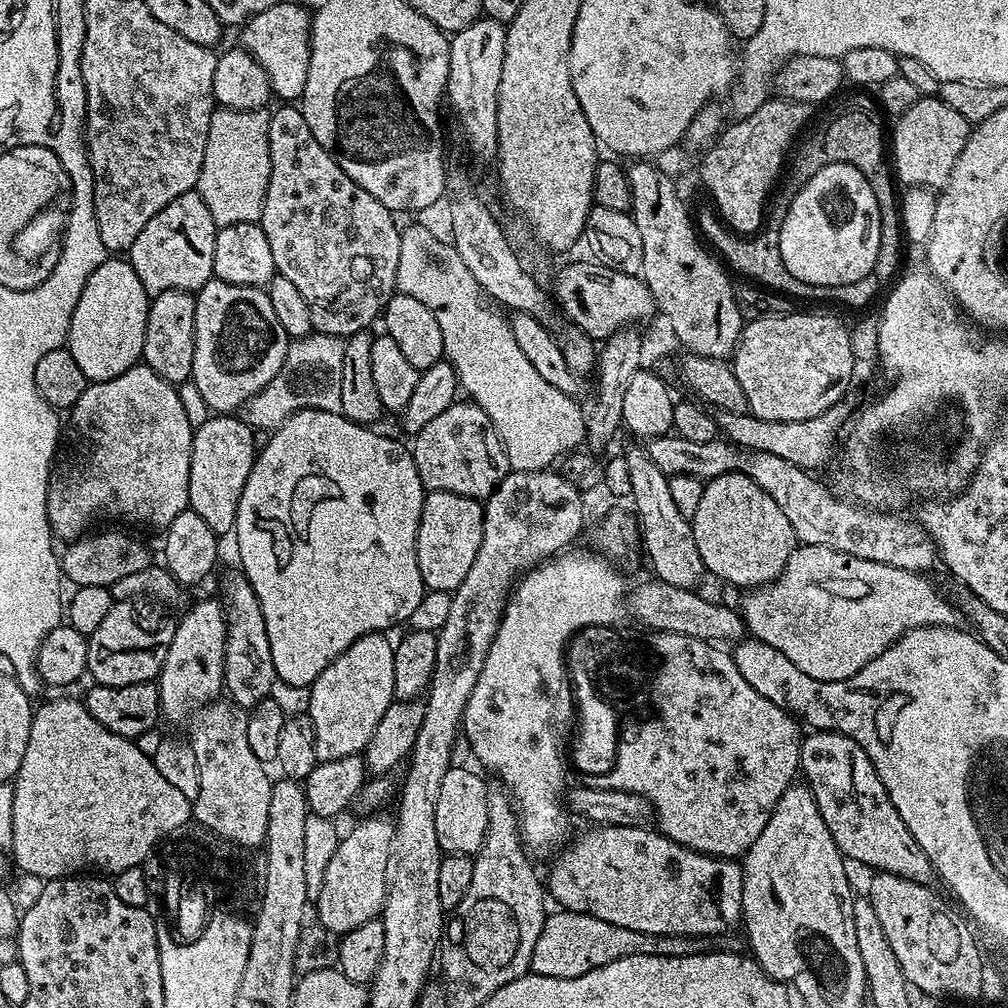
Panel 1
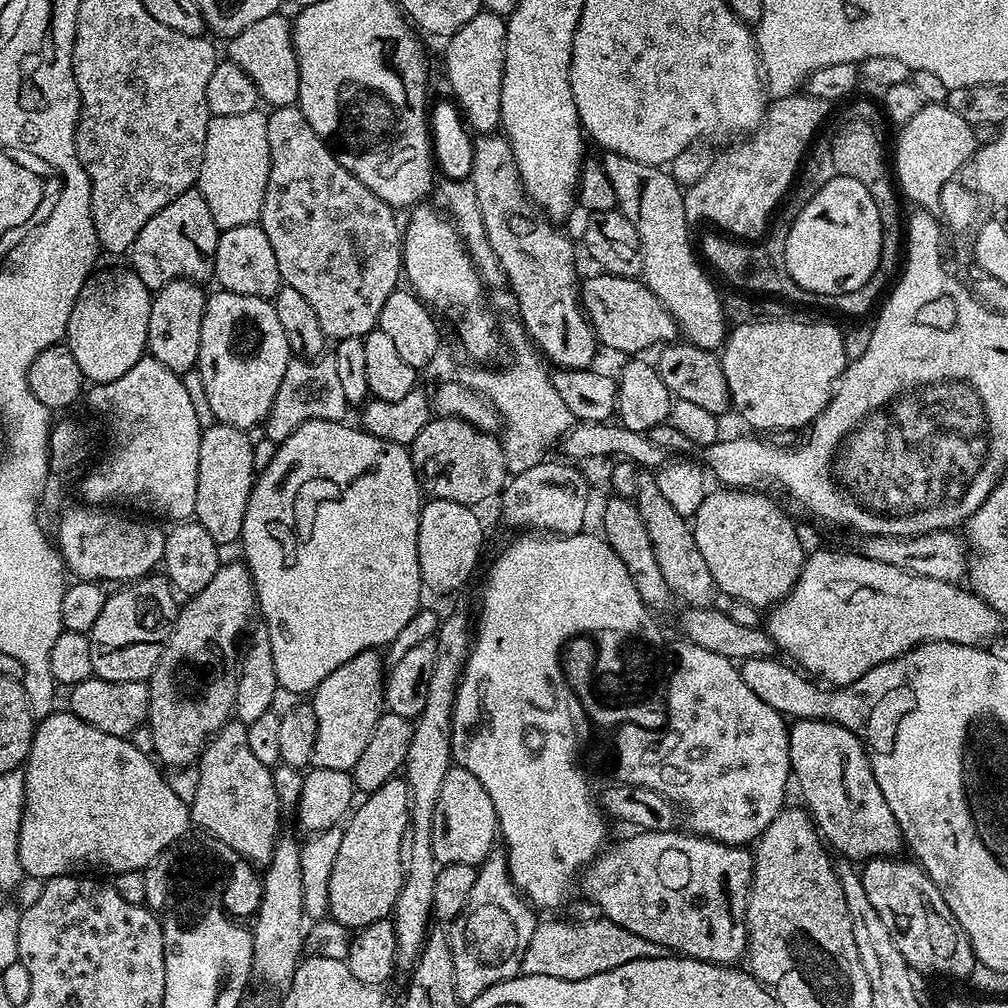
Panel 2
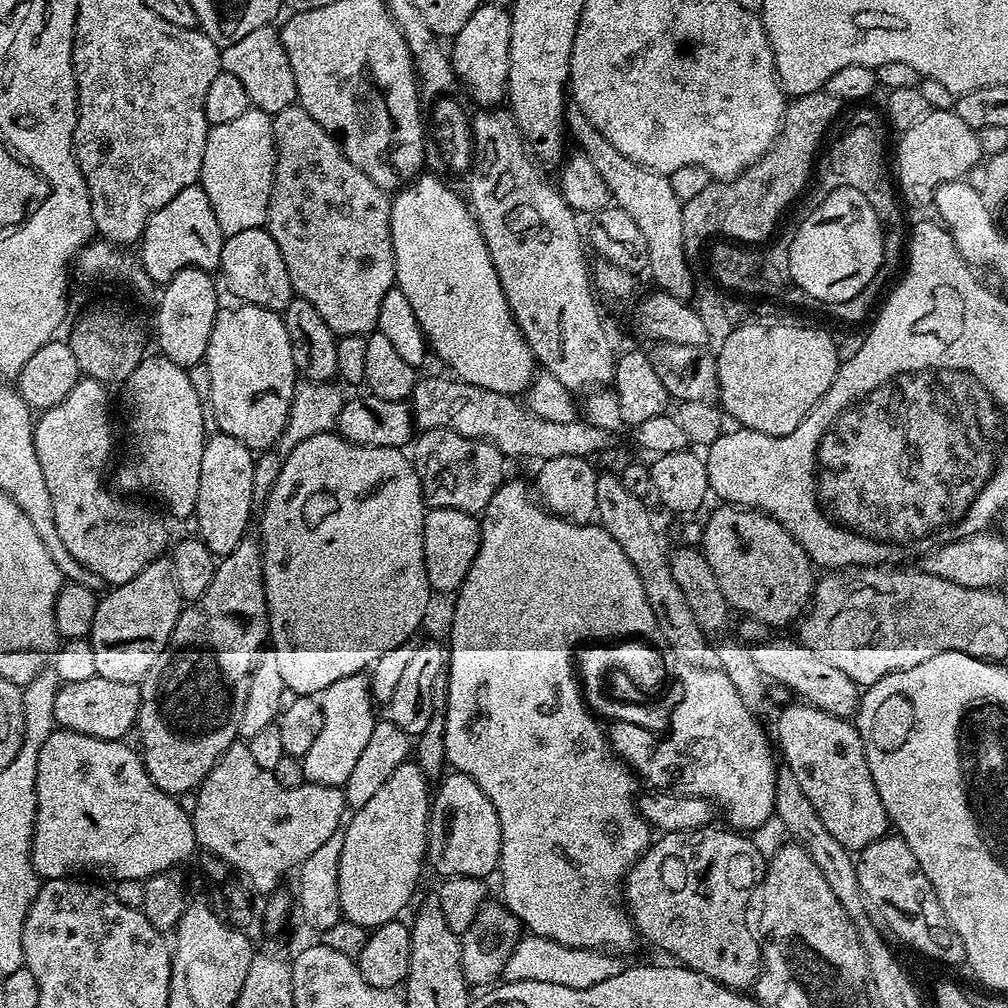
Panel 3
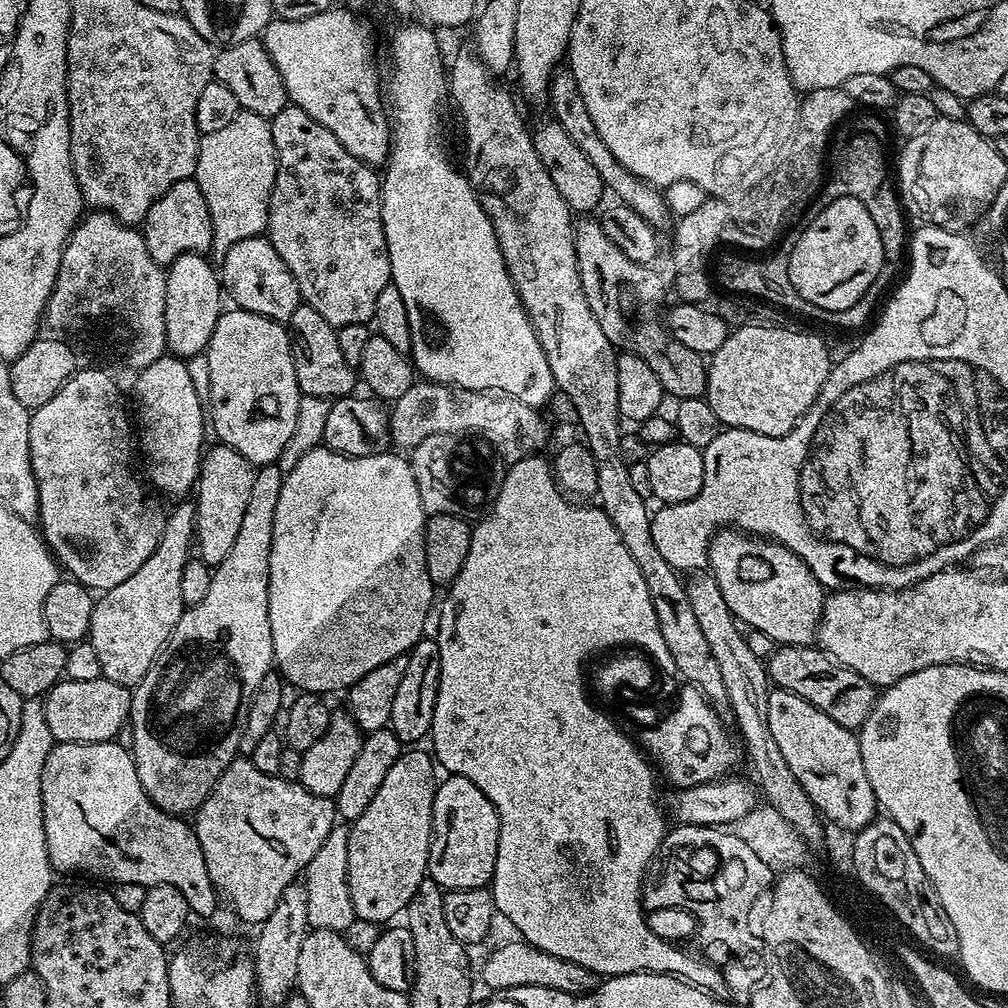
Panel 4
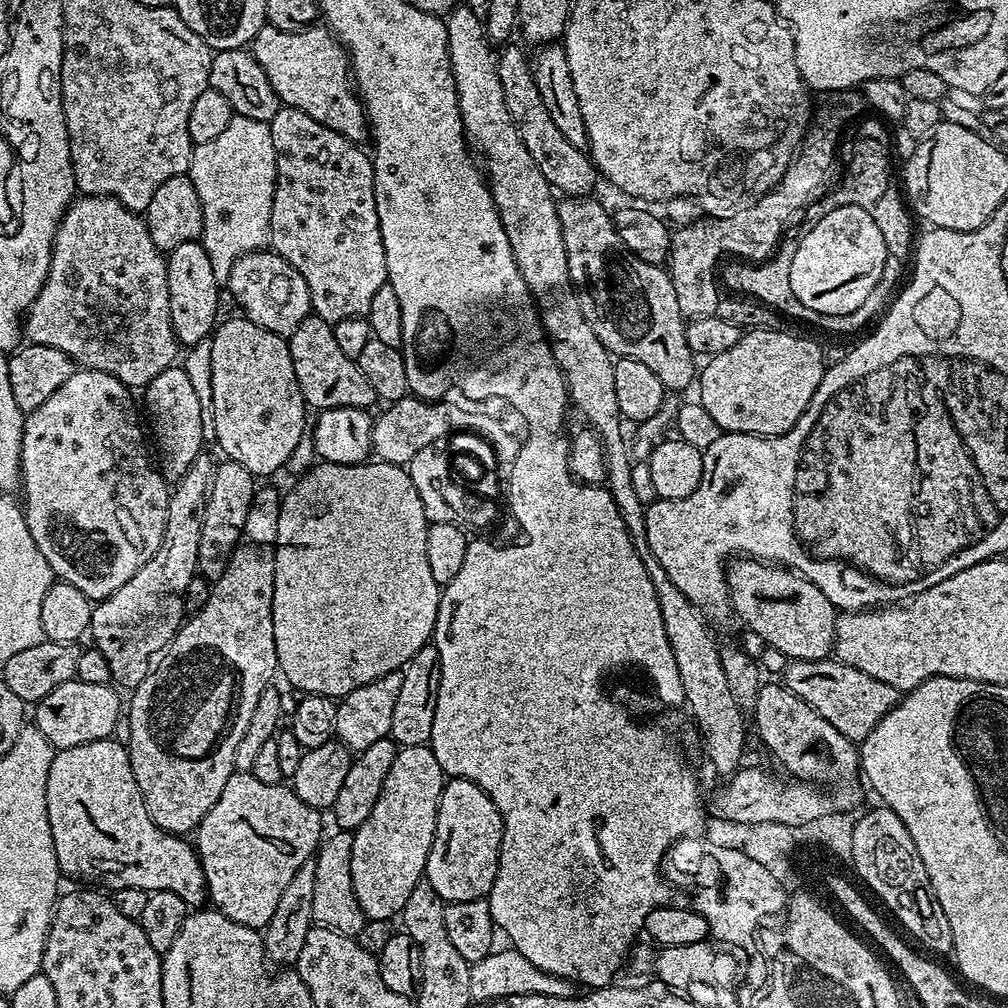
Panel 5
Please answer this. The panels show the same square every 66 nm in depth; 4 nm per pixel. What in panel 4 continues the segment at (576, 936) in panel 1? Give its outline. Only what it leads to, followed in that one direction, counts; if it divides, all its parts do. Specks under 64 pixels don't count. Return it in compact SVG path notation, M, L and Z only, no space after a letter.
M513 938L509 944L496 948L484 960L478 976L484 979L488 990L501 992L514 986L546 986L550 990L562 990L566 994L581 995L592 991L598 980L593 972L578 966L574 962L566 962L562 958L554 958L554 954L546 954L546 950L538 950L526 941Z

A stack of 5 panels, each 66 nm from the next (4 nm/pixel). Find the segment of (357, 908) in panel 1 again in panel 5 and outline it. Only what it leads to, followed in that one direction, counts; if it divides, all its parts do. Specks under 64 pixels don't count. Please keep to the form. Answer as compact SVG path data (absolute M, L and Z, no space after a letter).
M428 744L406 746L397 751L394 763L390 766L390 774L386 774L386 782L382 782L382 794L378 794L378 802L374 802L370 818L366 818L366 822L362 822L362 826L352 832L350 882L354 882L354 898L358 898L358 906L362 906L367 919L392 920L403 913L406 898L410 898L414 886L418 886L424 875L430 846L434 842L438 801L445 783L442 766L438 766L438 758L434 758Z

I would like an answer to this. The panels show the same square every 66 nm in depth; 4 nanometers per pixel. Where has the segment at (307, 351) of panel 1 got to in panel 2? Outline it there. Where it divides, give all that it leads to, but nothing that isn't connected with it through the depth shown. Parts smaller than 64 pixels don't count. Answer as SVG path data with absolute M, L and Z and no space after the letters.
M320 356L311 360L294 358L289 361L268 412L268 419L264 423L264 434L272 441L284 441L293 429L306 421L343 421L347 417L345 414L350 410L350 405L342 385L339 384L337 364L333 357L326 357Z

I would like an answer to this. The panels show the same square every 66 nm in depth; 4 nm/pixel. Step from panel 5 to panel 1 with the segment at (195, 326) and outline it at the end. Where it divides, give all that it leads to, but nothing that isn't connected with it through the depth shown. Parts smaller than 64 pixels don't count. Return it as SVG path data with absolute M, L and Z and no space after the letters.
M166 290L151 297L146 318L146 338L144 339L143 363L154 374L174 385L189 383L194 366L194 306L193 293L182 290Z

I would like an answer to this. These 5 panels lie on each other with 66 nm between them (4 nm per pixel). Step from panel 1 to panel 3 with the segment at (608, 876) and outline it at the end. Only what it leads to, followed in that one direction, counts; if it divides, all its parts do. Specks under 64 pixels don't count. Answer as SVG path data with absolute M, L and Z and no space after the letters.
M709 826L699 828L693 832L666 832L659 838L653 839L649 843L645 852L639 856L632 864L632 869L626 875L626 887L628 886L628 898L626 894L626 911L632 920L633 929L640 932L656 948L661 948L665 952L665 957L673 958L684 968L693 968L696 972L706 974L710 979L719 981L720 984L727 985L728 988L737 990L748 990L755 985L756 979L760 977L762 967L762 957L760 954L760 940L754 935L754 928L748 925L748 899L752 896L752 891L757 891L761 883L766 867L766 856L760 853L758 845L747 835L741 834L736 830L729 830L727 827Z

